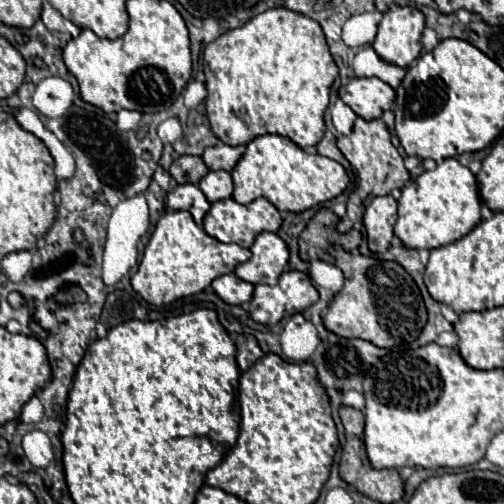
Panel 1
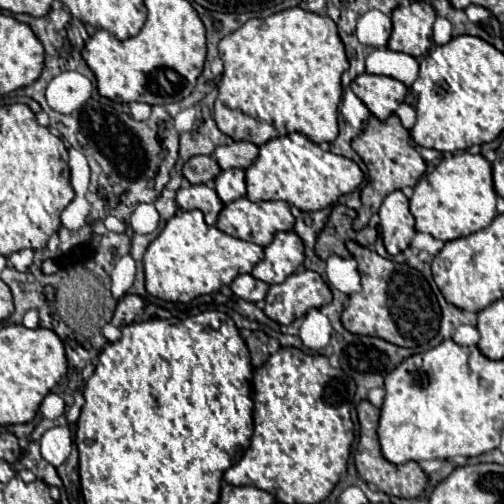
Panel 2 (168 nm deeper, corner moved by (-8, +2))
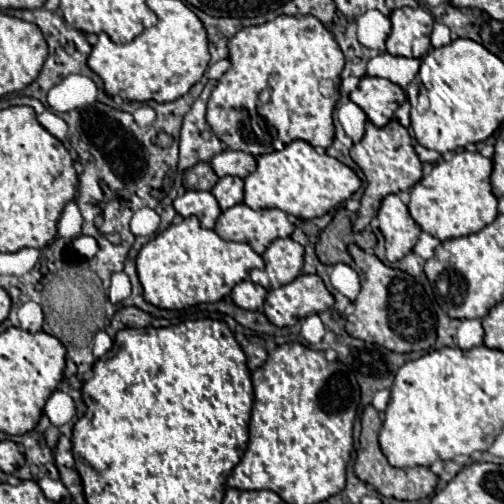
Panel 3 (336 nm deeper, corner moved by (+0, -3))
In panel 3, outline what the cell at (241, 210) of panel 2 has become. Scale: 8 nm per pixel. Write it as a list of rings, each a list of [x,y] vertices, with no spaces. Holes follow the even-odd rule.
[[[236,204],[220,214],[214,232],[222,240],[244,242],[256,254],[262,254],[272,240],[288,238],[294,232],[294,224],[278,208],[252,210],[246,204]]]

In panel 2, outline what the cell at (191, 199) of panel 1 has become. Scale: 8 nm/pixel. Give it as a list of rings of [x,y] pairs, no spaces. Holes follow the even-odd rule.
[[[190,185],[186,189],[180,189],[176,193],[176,203],[182,209],[186,209],[186,211],[200,209],[204,213],[204,221],[208,225],[214,225],[216,223],[216,217],[218,217],[218,213],[224,207],[222,199],[208,185]]]

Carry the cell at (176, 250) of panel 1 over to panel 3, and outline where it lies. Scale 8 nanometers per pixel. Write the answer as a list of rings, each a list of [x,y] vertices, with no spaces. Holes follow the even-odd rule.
[[[196,216],[168,226],[150,240],[136,258],[138,278],[144,288],[144,300],[166,310],[182,310],[188,306],[218,302],[232,288],[246,280],[252,268],[264,268],[264,260],[248,244],[226,242],[214,230],[202,228]]]

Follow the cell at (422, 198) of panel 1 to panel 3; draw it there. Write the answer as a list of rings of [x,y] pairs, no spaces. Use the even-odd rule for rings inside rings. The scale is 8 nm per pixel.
[[[460,150],[452,160],[436,162],[432,172],[426,174],[412,190],[408,210],[420,228],[434,238],[448,240],[468,236],[488,226],[498,216],[498,198],[492,194],[490,184],[492,160],[480,152]]]

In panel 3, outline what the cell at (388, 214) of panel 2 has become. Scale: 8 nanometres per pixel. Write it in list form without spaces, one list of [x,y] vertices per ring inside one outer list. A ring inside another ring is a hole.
[[[388,194],[378,212],[380,232],[386,240],[386,258],[396,262],[412,252],[422,228],[412,220],[408,206],[398,198],[398,194]]]

